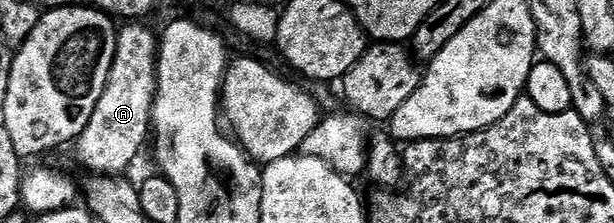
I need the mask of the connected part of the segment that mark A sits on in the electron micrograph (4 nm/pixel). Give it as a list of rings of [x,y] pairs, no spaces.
[[[126,23],[118,30],[116,59],[108,75],[108,87],[88,119],[88,127],[78,137],[78,153],[91,165],[91,170],[102,175],[122,175],[138,157],[142,148],[147,148],[154,120],[154,100],[158,90],[158,47],[156,33],[145,29],[142,23]]]

